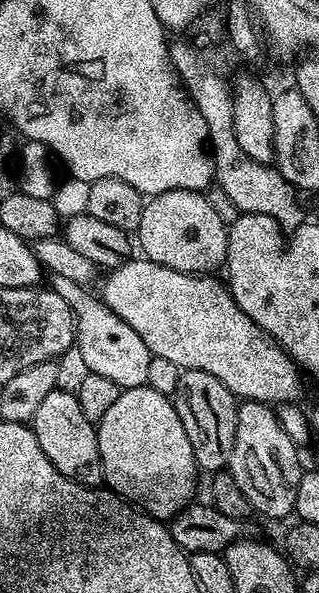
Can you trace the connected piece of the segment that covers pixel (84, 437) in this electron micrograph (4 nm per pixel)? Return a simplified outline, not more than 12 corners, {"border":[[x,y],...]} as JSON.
{"border":[[49,392],[29,425],[61,476],[104,485],[99,432],[75,393]]}

